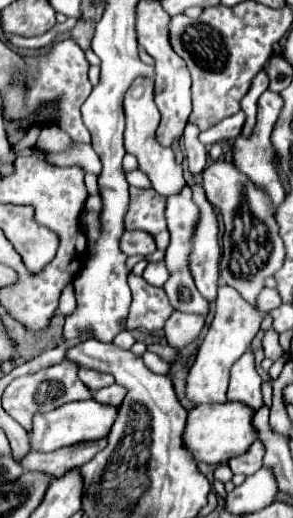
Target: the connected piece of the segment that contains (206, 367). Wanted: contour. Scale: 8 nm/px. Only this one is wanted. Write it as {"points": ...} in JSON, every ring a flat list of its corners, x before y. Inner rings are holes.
{"points":[[221,286,217,296,217,312,211,322,211,328,197,352,197,358,189,370,187,378,187,398,195,404,223,404,227,402,225,392,229,384,229,370,231,366,245,354,249,348,253,336,259,332,259,324,263,320,263,314,249,304,241,294,231,286]]}

